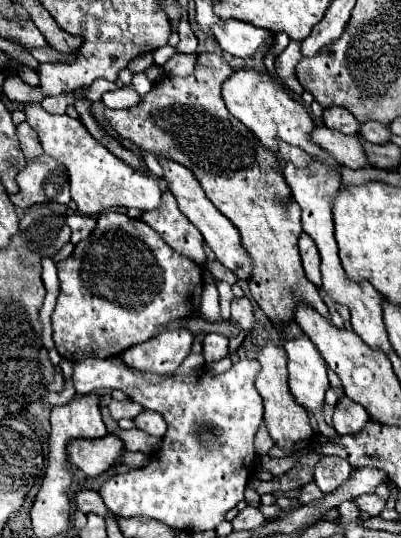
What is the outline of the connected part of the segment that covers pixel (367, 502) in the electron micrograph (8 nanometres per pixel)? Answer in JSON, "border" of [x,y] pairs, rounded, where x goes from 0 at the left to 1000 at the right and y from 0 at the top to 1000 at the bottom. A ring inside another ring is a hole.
{"border":[[[905,918],[905,926],[885,926],[885,937],[920,959],[945,959],[945,952],[960,944],[960,929],[950,929],[940,918]]]}

